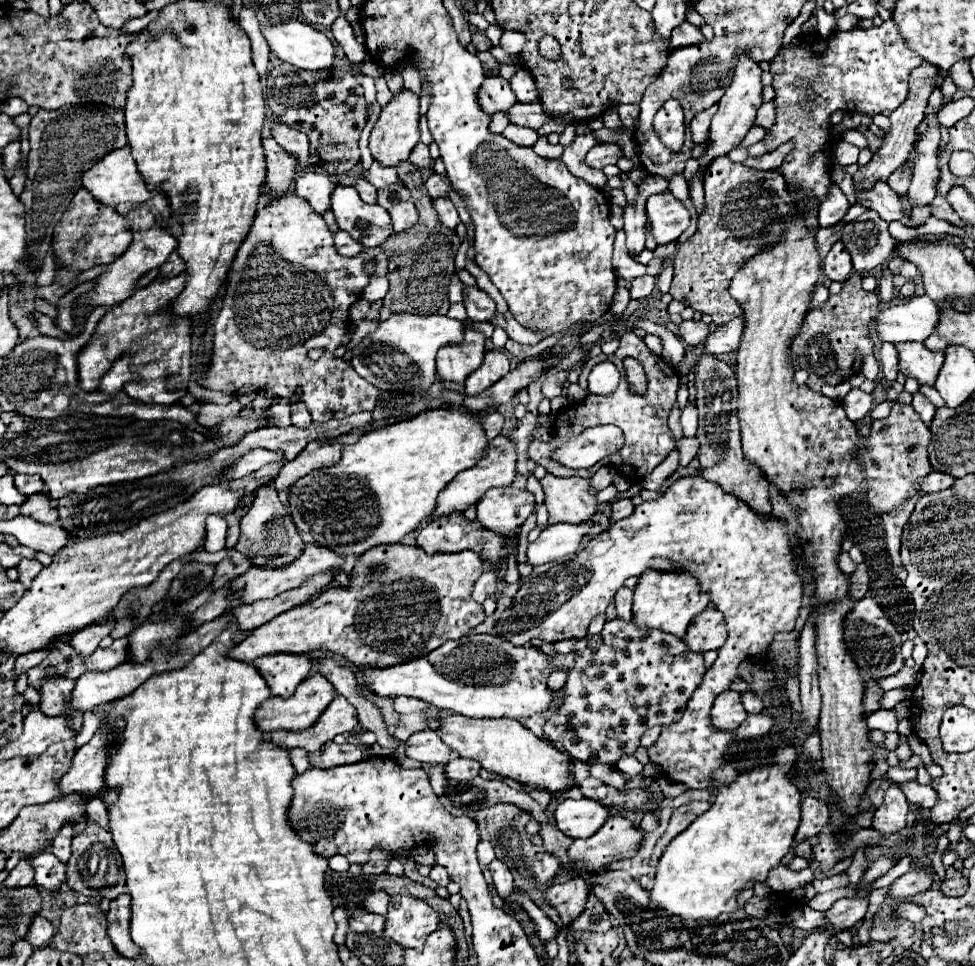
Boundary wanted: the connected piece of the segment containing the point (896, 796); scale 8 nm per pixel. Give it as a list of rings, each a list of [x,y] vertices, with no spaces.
[[[892,784],[884,796],[882,806],[874,814],[872,828],[882,834],[896,834],[904,830],[906,826],[906,814],[910,810],[910,804],[906,796],[902,794],[898,784]]]

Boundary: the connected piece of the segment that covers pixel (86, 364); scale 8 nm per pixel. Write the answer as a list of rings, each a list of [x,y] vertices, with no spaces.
[[[180,274],[176,278],[154,280],[146,288],[136,290],[122,304],[110,308],[104,314],[104,318],[100,318],[100,322],[98,322],[98,326],[96,326],[90,342],[80,350],[78,360],[76,360],[78,362],[78,384],[80,384],[80,388],[84,392],[96,392],[100,388],[100,378],[110,370],[110,366],[120,356],[128,354],[130,356],[130,372],[138,374],[138,376],[132,376],[124,384],[124,392],[130,398],[140,400],[144,404],[174,404],[174,402],[178,402],[184,396],[186,388],[182,388],[182,380],[180,378],[190,378],[190,320],[188,318],[174,320],[166,312],[166,306],[170,304],[170,300],[174,300],[182,292],[182,288],[184,288],[184,274]]]

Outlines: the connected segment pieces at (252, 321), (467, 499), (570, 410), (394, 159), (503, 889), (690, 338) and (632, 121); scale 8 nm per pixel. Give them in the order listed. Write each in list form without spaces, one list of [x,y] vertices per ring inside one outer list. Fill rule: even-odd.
[[[286,194],[282,198],[266,204],[254,218],[254,224],[242,242],[232,270],[228,274],[224,306],[218,314],[214,326],[214,356],[208,370],[208,378],[200,380],[204,388],[240,394],[244,386],[256,386],[260,392],[292,398],[296,388],[302,390],[300,400],[308,406],[314,424],[324,424],[328,420],[342,420],[356,412],[366,412],[376,406],[378,388],[366,382],[362,376],[350,368],[350,362],[334,358],[334,350],[340,346],[342,336],[346,334],[348,308],[362,294],[370,282],[370,274],[364,272],[366,262],[374,262],[374,274],[386,276],[386,256],[380,248],[368,248],[356,258],[344,258],[336,252],[332,232],[328,230],[324,218],[310,210],[310,204],[296,196]],[[326,284],[334,302],[326,302]],[[322,348],[324,354],[320,360],[310,360],[308,350]]]
[[[498,436],[494,440],[490,440],[490,444],[486,446],[488,450],[484,452],[484,456],[480,458],[480,464],[460,472],[460,476],[456,476],[456,480],[452,480],[448,484],[448,488],[444,488],[444,492],[440,492],[436,508],[432,512],[430,520],[442,518],[442,516],[450,516],[452,512],[464,512],[466,508],[470,508],[472,504],[476,504],[482,494],[490,488],[502,488],[502,486],[510,486],[514,476],[516,476],[516,452],[514,452],[514,444],[506,438],[506,436]]]
[[[626,332],[620,340],[620,348],[612,354],[612,356],[596,356],[596,358],[590,358],[586,364],[584,364],[584,370],[580,374],[580,380],[578,384],[582,388],[586,388],[586,380],[588,380],[588,374],[590,370],[604,362],[604,360],[612,360],[612,364],[616,368],[622,368],[622,360],[626,356],[632,356],[636,358],[644,368],[646,368],[646,374],[648,374],[648,392],[646,396],[638,396],[638,394],[632,394],[630,388],[628,388],[628,382],[624,378],[624,370],[622,370],[622,378],[620,378],[620,384],[618,388],[612,392],[612,394],[606,394],[606,396],[598,396],[598,394],[586,394],[586,398],[574,406],[568,406],[566,410],[562,410],[556,418],[556,438],[554,438],[554,444],[566,440],[566,438],[572,438],[572,436],[578,436],[584,428],[588,426],[596,426],[596,424],[614,424],[618,426],[624,436],[626,436],[626,446],[616,454],[616,456],[610,456],[610,458],[604,458],[600,462],[600,466],[614,466],[620,474],[624,474],[628,480],[632,482],[640,482],[642,478],[646,478],[674,448],[676,448],[676,440],[666,424],[668,420],[668,408],[672,408],[672,404],[676,402],[676,390],[678,390],[678,372],[666,364],[660,356],[652,354],[644,340],[638,338],[634,332]]]
[[[402,90],[400,94],[396,94],[390,100],[388,106],[382,108],[382,114],[370,134],[370,152],[372,152],[372,158],[380,166],[396,166],[396,164],[408,160],[412,148],[420,140],[418,118],[420,118],[420,100],[410,90]]]
[[[494,860],[488,868],[492,872],[492,880],[494,880],[494,886],[496,886],[500,898],[502,900],[510,898],[510,894],[514,892],[514,882],[512,882],[512,872],[508,870],[508,866],[500,860]]]
[[[684,320],[684,322],[678,326],[678,330],[680,330],[680,338],[684,338],[684,342],[690,344],[690,346],[700,344],[700,342],[710,334],[708,324],[702,322],[702,320],[700,320],[700,322],[696,322],[696,320]]]
[[[618,104],[614,107],[619,114],[620,120],[626,128],[635,128],[640,113],[639,105],[637,104]]]

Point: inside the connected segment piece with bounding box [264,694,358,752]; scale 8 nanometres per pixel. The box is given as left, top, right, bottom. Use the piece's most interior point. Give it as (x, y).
(340, 716)

